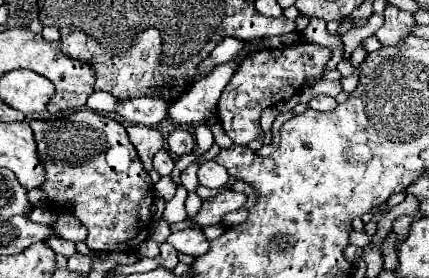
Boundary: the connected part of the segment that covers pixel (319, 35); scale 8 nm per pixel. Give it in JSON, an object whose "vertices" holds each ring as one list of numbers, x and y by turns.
{"vertices":[[316,18,310,20,310,24,308,24,306,30,302,32,302,36,306,38,306,42,316,42,316,44,326,46,326,48,330,48,330,50,342,46,342,40,340,40,338,36,328,34,326,22,324,22,324,20,316,20]]}

